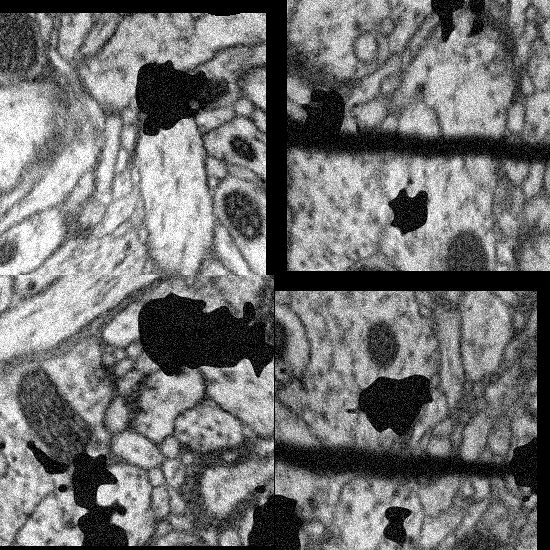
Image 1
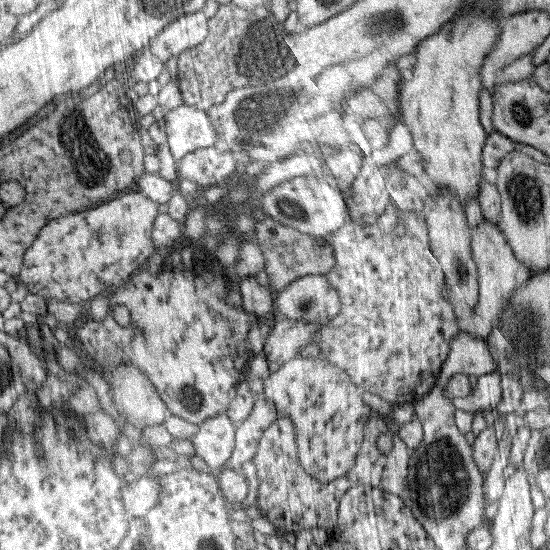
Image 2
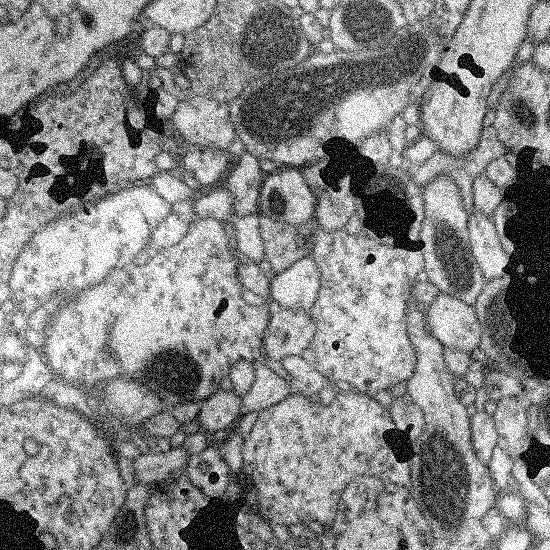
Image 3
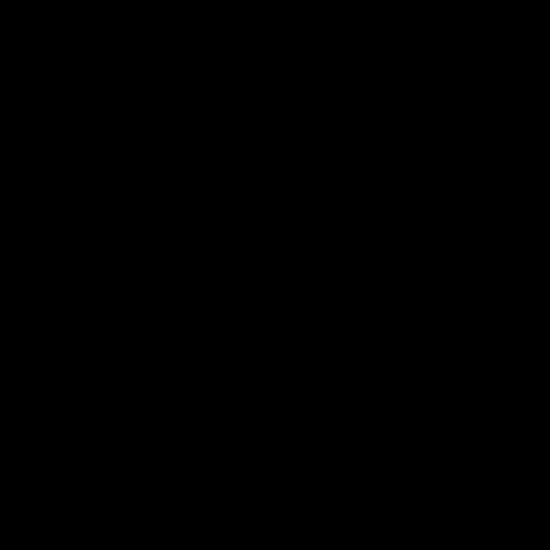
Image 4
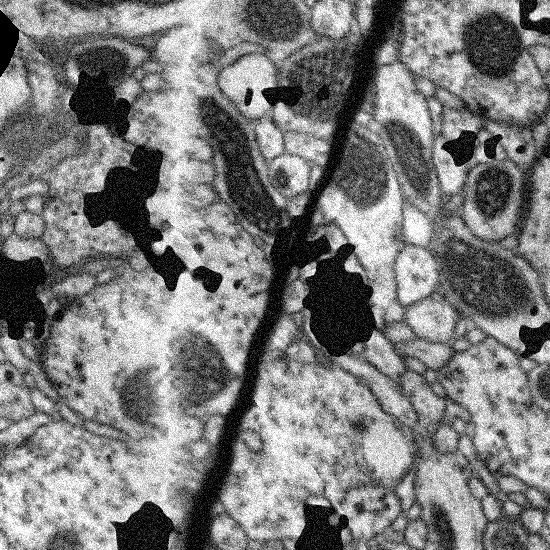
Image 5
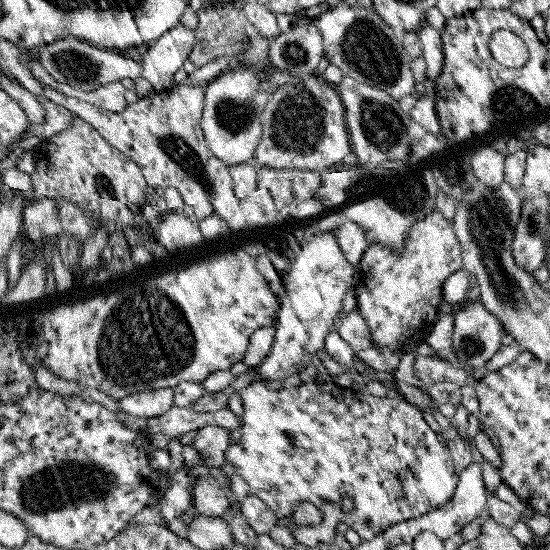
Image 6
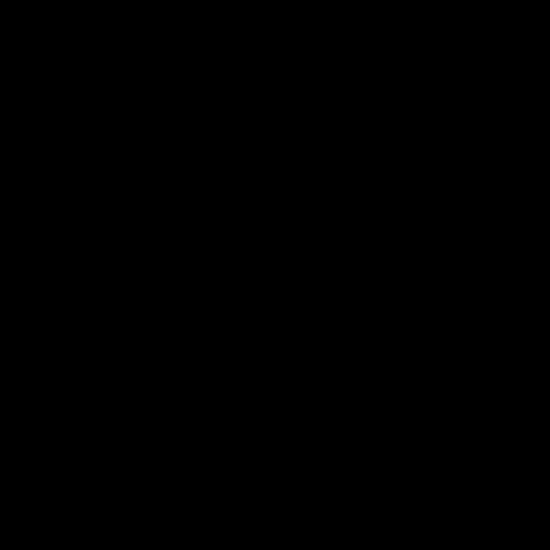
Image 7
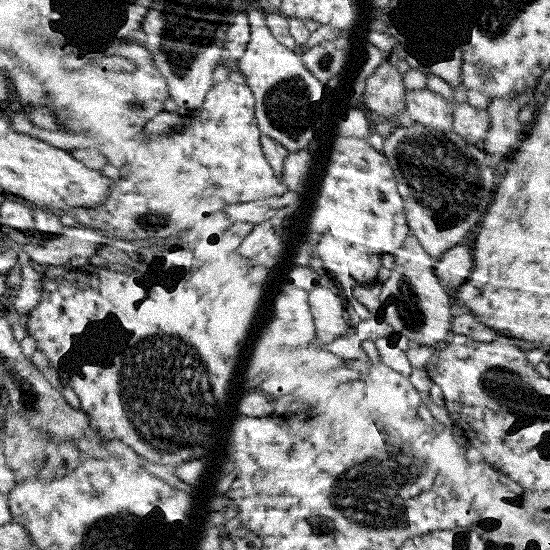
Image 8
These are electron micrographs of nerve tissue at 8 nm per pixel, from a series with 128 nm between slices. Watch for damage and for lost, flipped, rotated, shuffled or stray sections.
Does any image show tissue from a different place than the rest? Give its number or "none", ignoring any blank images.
none

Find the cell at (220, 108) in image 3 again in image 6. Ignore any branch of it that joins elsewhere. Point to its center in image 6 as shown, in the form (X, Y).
(233, 111)

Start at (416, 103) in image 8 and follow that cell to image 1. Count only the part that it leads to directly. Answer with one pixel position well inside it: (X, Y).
(486, 327)

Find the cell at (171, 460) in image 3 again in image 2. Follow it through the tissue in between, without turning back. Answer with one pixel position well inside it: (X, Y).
(141, 496)

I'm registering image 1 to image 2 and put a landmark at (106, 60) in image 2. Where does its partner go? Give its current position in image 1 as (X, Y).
(82, 324)

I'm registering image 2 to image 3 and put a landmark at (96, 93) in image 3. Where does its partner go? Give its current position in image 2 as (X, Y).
(102, 110)

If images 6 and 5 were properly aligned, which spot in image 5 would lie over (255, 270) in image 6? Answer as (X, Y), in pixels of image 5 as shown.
(267, 266)

